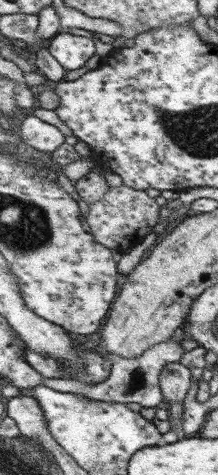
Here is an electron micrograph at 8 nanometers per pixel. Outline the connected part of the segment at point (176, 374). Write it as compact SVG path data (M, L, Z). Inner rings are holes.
M182 362L169 363L161 375L161 388L164 394L164 405L174 402L183 403L190 389L190 379L193 379L191 369Z

